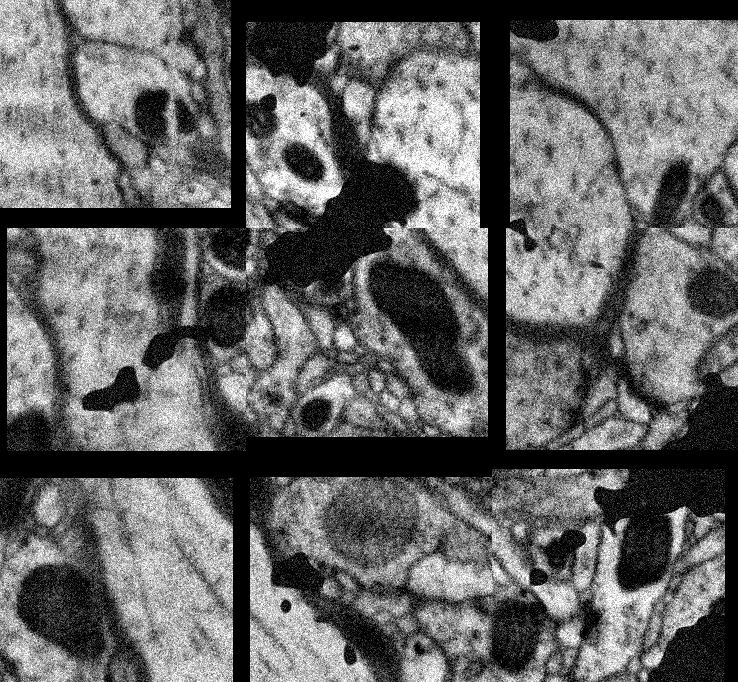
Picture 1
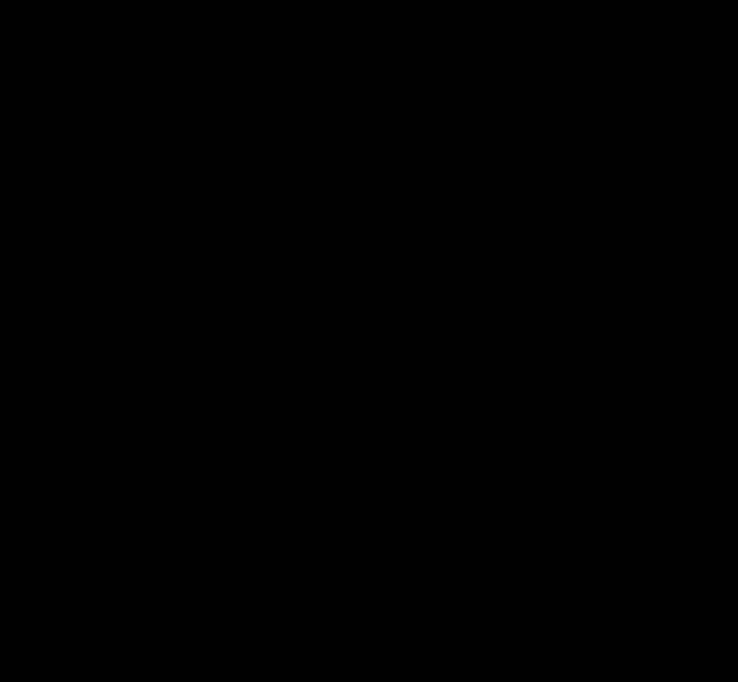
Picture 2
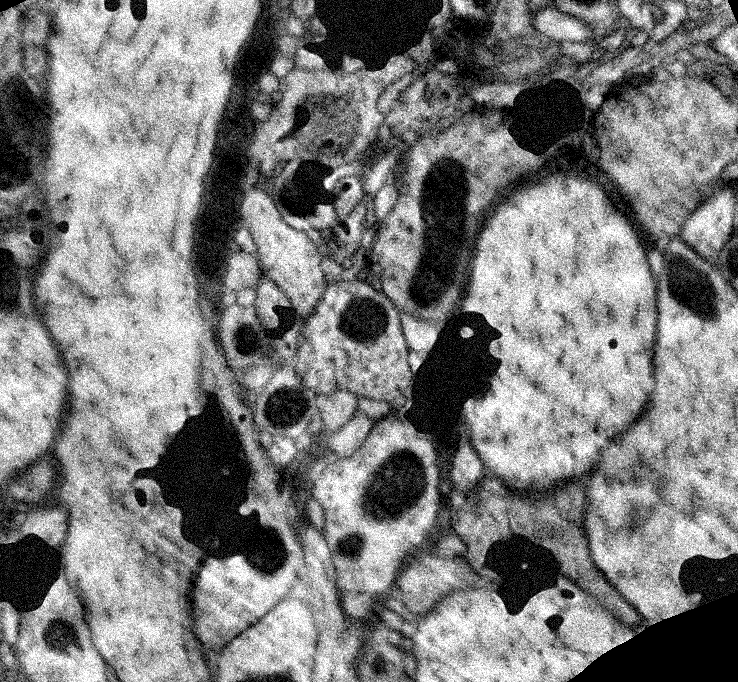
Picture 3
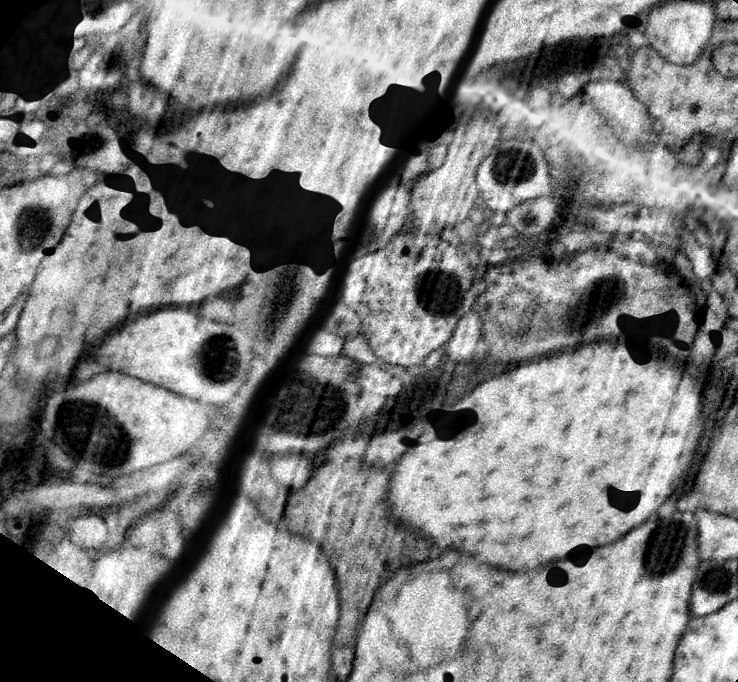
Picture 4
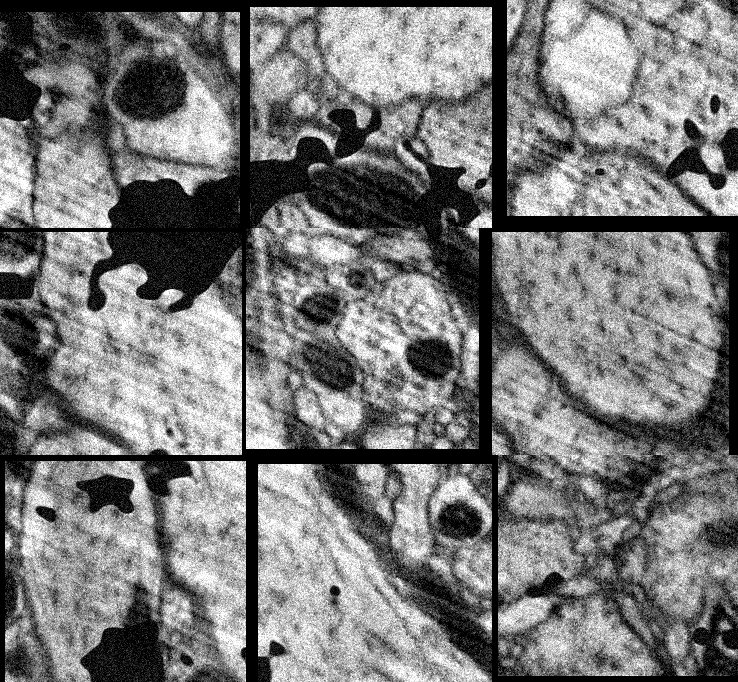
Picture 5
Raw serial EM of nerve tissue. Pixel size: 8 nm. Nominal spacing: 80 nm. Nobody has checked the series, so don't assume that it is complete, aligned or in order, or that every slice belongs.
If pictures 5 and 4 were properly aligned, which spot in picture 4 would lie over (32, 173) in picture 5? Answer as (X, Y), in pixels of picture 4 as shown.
(17, 299)

